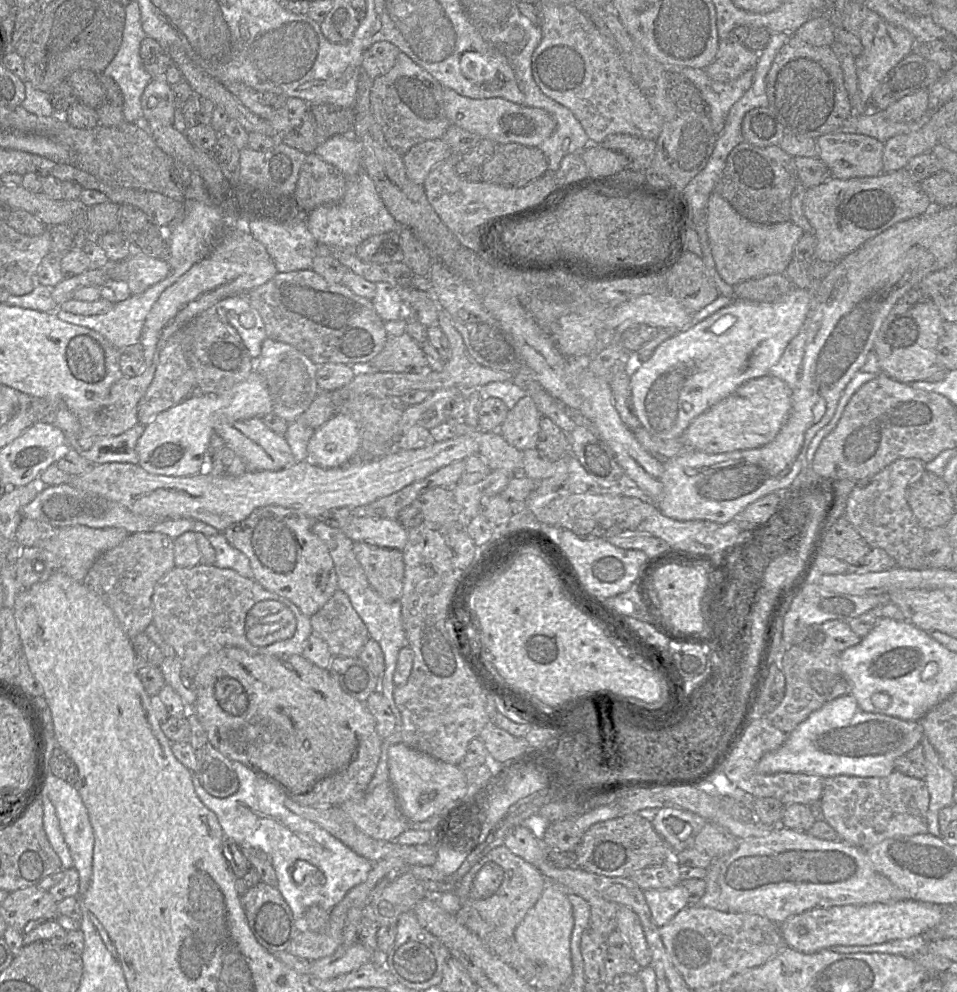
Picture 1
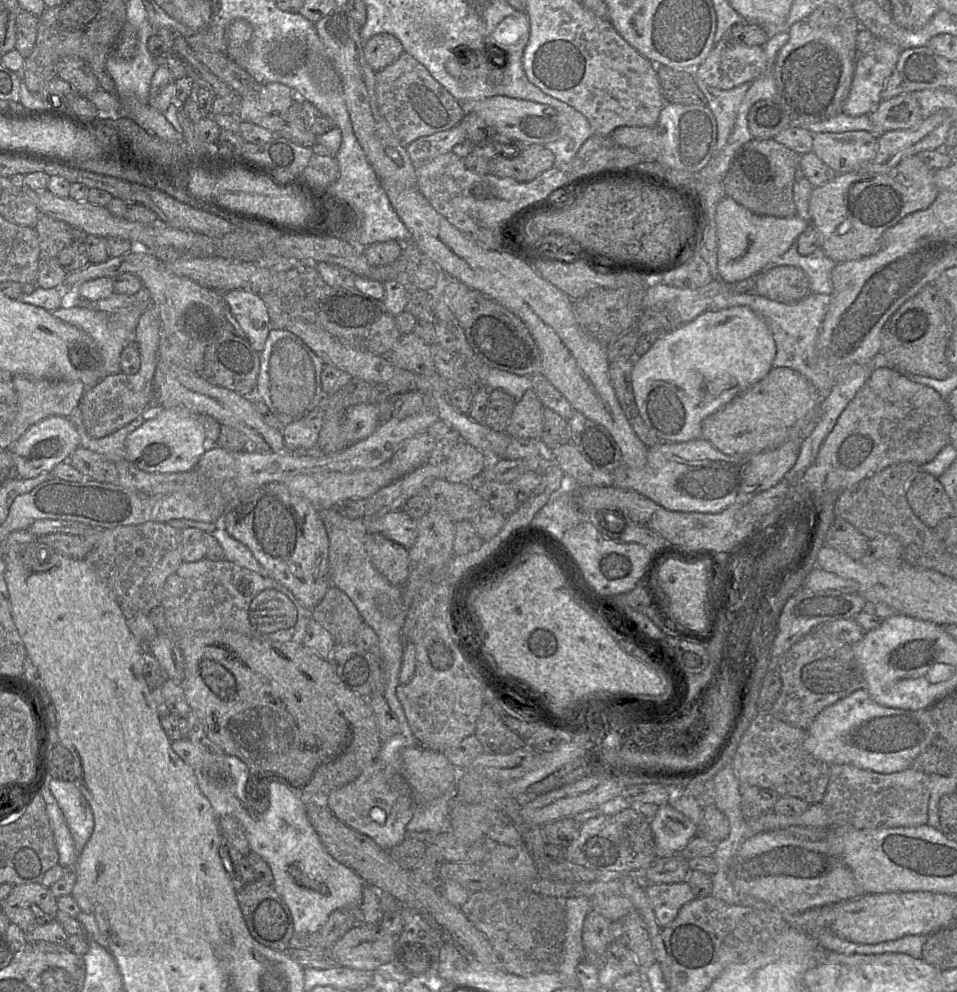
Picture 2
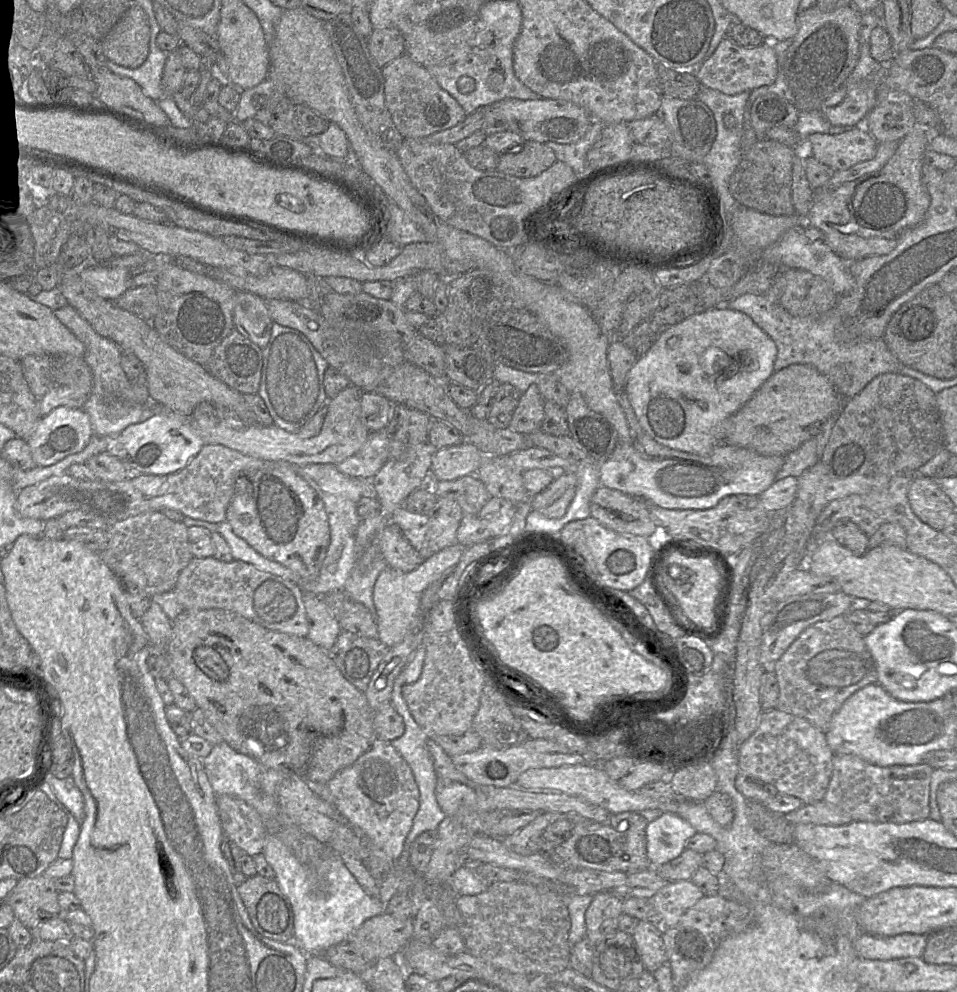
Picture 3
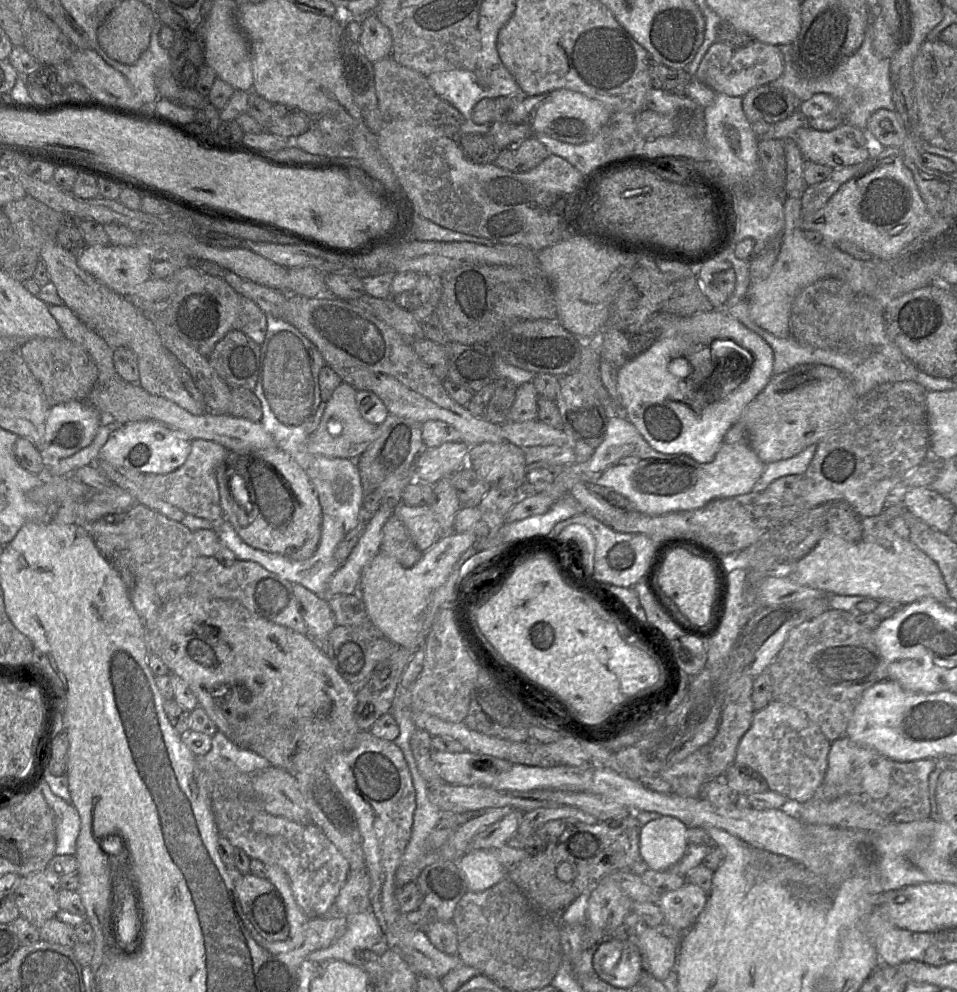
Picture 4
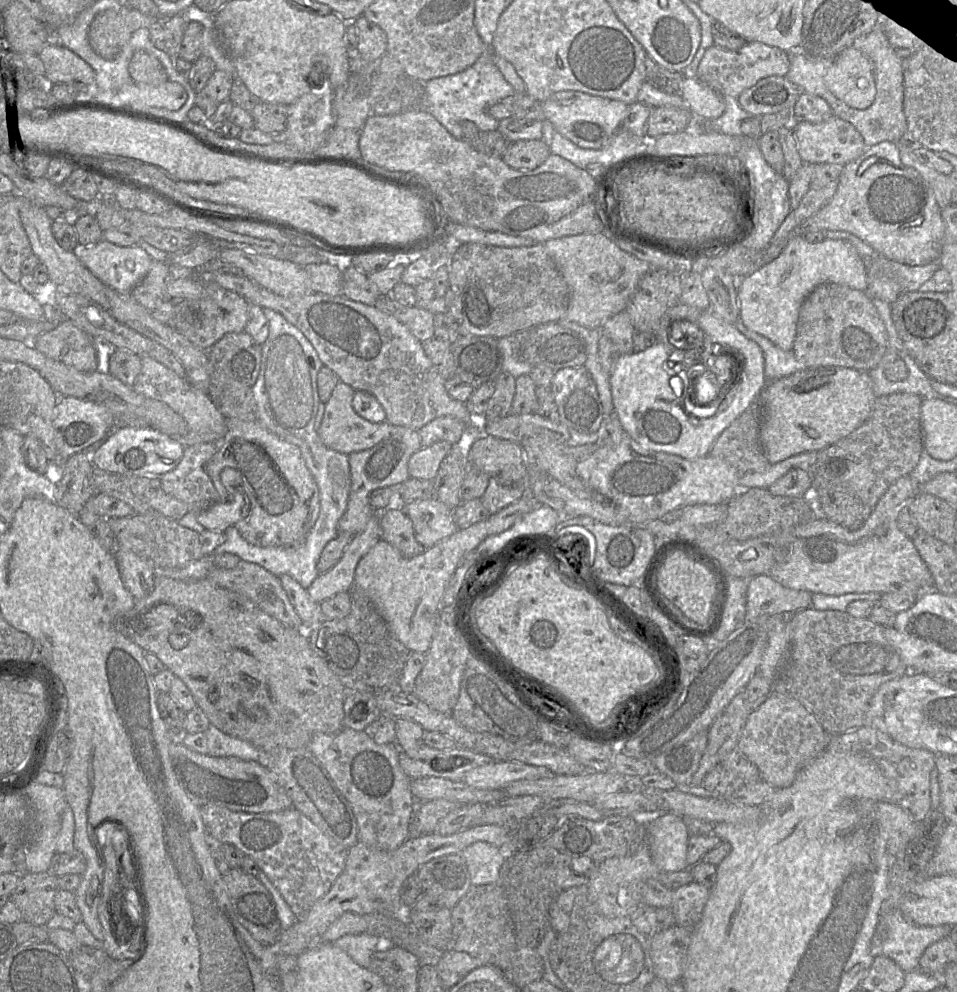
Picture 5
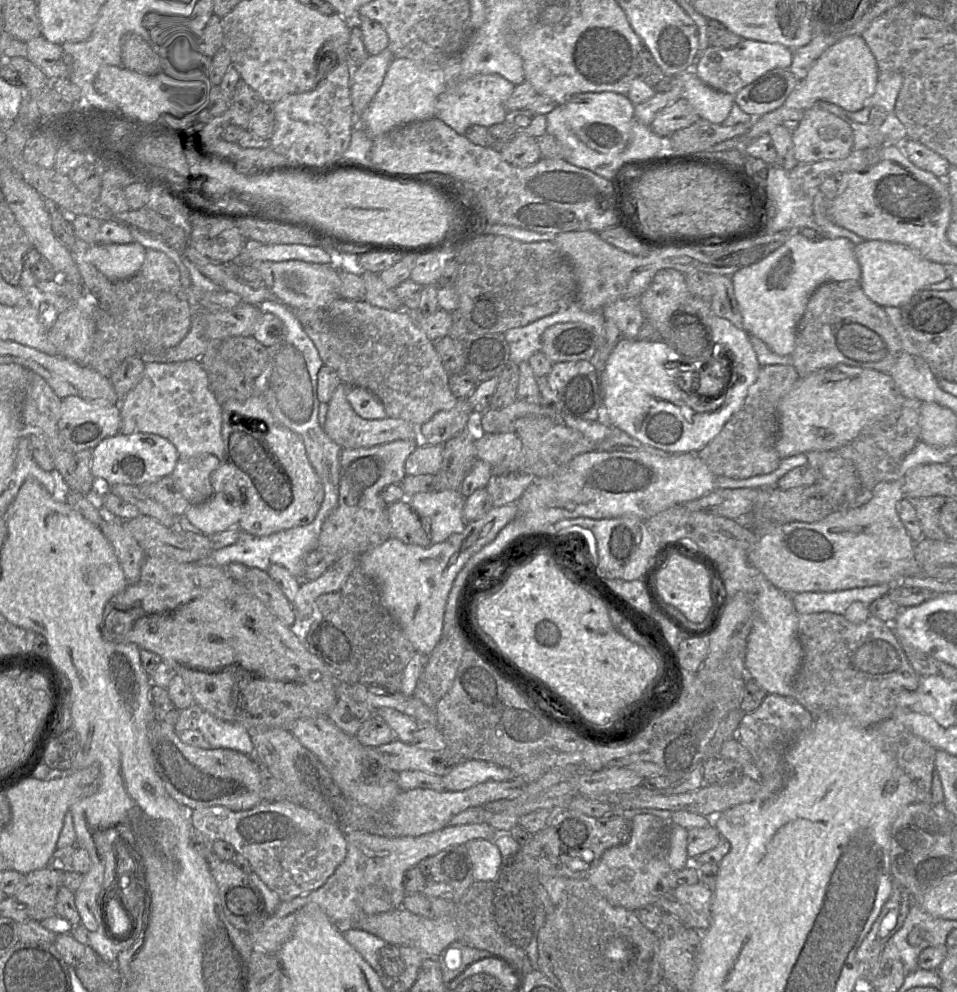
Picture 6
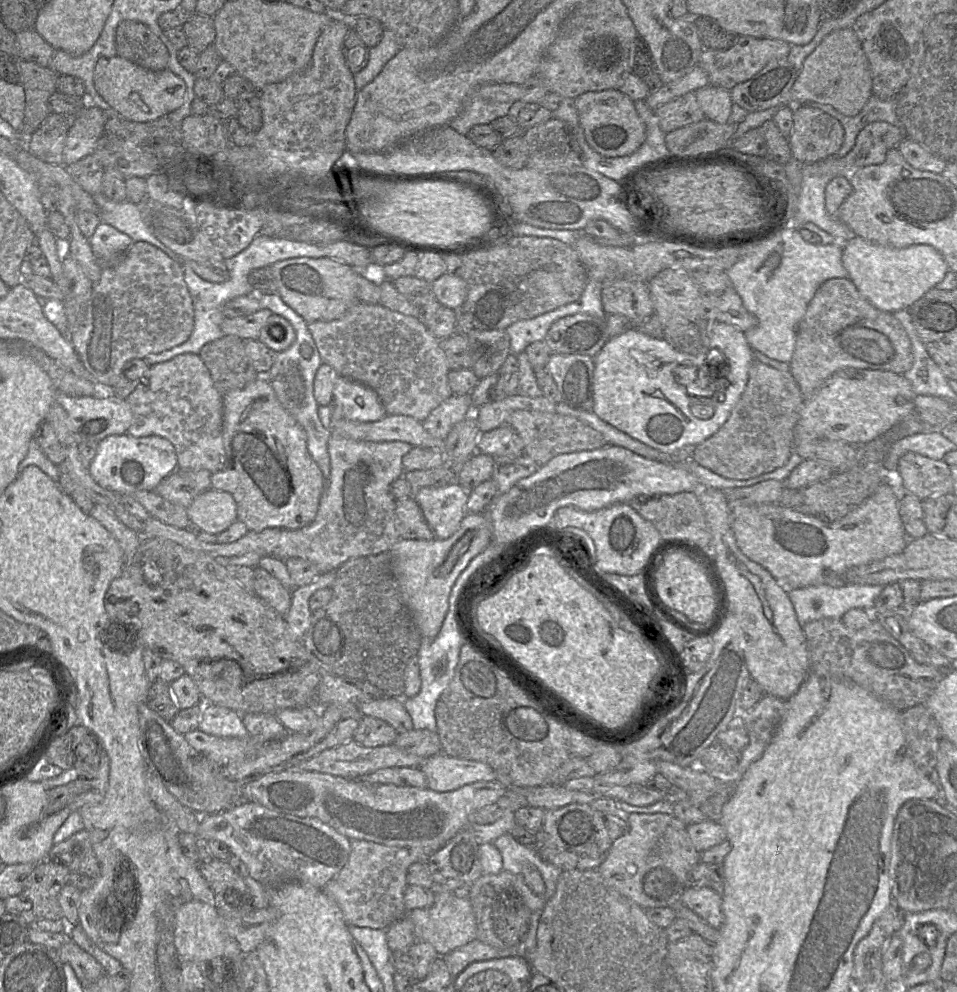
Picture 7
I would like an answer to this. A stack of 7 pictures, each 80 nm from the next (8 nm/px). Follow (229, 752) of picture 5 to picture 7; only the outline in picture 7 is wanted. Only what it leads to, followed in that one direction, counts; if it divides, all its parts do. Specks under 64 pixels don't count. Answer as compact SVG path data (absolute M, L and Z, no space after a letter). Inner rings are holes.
M204 704L198 729L222 738L249 736L243 723L244 716L234 710L214 704Z

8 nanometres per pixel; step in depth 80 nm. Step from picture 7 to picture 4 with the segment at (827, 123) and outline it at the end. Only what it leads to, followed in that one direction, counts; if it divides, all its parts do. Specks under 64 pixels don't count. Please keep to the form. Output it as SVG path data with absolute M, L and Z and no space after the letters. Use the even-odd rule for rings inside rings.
M846 122L827 131L805 126L797 130L794 138L805 161L834 170L864 163L871 157L865 134Z

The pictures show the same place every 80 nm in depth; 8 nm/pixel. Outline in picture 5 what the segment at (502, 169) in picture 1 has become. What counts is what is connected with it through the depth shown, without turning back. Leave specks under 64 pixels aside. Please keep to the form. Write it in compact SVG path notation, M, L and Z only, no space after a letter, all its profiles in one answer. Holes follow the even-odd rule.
M542 139L520 140L511 143L502 159L515 170L530 171L543 164L550 154L549 146Z

